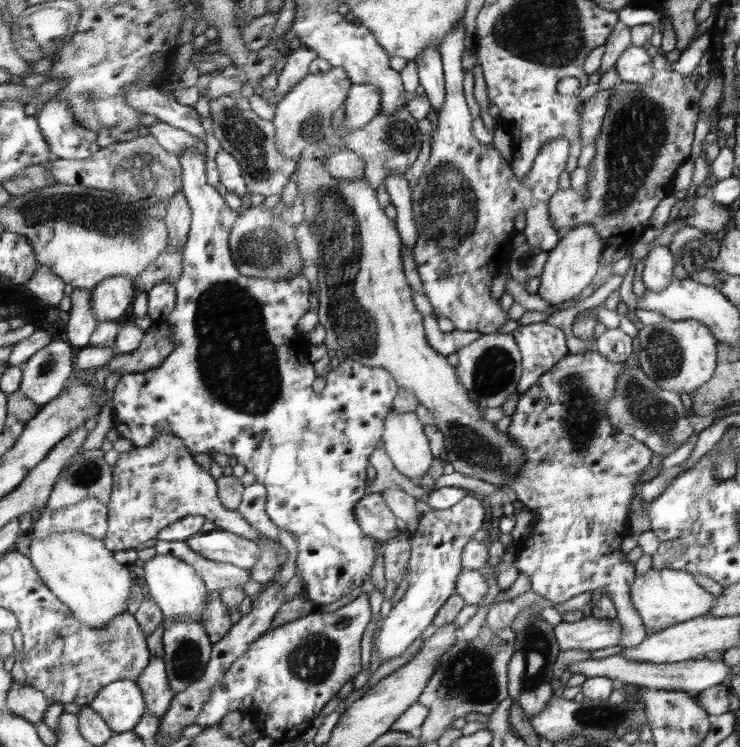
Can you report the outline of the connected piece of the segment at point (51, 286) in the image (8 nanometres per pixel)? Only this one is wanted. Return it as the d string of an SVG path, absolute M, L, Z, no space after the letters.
M39 265L36 274L24 286L50 308L58 307L65 296L65 283L46 266Z

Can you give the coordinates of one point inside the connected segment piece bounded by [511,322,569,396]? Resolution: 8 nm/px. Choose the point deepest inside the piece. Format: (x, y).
(542, 346)

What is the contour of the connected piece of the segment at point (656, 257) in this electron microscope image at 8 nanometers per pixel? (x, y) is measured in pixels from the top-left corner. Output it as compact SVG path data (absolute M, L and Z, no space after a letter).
M654 246L646 256L642 268L642 281L647 290L659 292L674 278L675 255L666 246Z

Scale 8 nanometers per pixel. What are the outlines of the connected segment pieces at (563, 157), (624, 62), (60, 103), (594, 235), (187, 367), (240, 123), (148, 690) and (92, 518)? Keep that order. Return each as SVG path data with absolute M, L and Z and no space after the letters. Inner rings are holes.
M464 17L462 19L458 19L456 21L456 25L452 25L452 29L450 29L450 33L446 33L445 38L441 39L439 43L439 52L441 54L442 64L443 64L443 73L445 80L445 101L444 105L442 105L442 109L440 109L440 113L438 113L438 122L436 122L436 128L434 128L434 135L432 135L432 143L431 143L431 151L428 161L426 162L426 166L424 168L424 172L418 178L418 184L411 188L412 190L412 212L414 212L414 220L416 220L416 230L418 230L417 234L418 239L416 239L416 243L413 245L413 257L416 262L418 268L418 274L420 275L420 280L422 281L422 289L426 294L428 299L430 299L430 303L432 303L432 307L434 307L433 316L436 319L447 318L454 323L454 327L461 331L478 331L481 334L494 334L499 332L500 326L504 323L504 320L508 321L508 314L504 314L502 312L502 308L500 308L500 304L492 298L492 292L490 292L490 284L492 284L492 280L496 278L498 272L500 272L500 268L504 267L504 252L500 252L500 250L510 250L510 236L512 236L512 232L514 232L514 216L516 216L516 210L524 212L526 214L527 210L520 210L520 208L528 208L528 206L534 206L541 201L548 201L556 190L558 190L558 176L564 172L564 166L566 166L569 160L569 148L570 142L566 139L558 139L552 142L548 142L545 146L542 146L540 152L538 152L538 157L532 166L532 170L530 170L529 174L526 174L526 178L517 178L517 176L513 172L513 168L509 165L509 161L496 150L491 144L480 144L474 136L472 136L472 112L470 112L470 108L468 108L468 104L466 104L466 100L464 100L464 94L462 94L462 80L464 80L464 68L462 68L462 64L460 64L460 56L462 56L462 52L466 50L466 46L464 46L464 38L466 38L466 32L464 32Z
M628 46L618 57L614 70L619 75L620 82L646 83L654 77L652 56L640 46Z
M54 95L44 102L38 114L38 122L40 123L42 134L50 144L50 150L57 158L68 161L84 160L95 156L100 149L97 144L98 132L92 132L78 124L78 120L72 116L72 112L68 110L66 100L58 100Z
M590 223L570 229L559 239L558 245L547 253L546 265L539 276L537 294L552 307L577 297L588 285L593 284L601 269L601 257L606 246L606 240L601 238L601 234Z
M188 148L186 152L178 154L182 165L182 193L191 208L191 225L187 242L183 246L182 255L182 272L178 280L173 285L176 293L175 306L172 313L166 318L165 324L172 328L172 344L174 349L165 361L153 370L139 373L122 375L112 398L112 409L114 412L115 422L113 424L113 436L124 437L129 440L133 447L145 447L158 437L162 432L172 432L174 436L181 438L190 451L194 454L201 452L213 457L216 454L227 454L235 456L237 462L243 464L248 472L255 476L255 482L263 484L267 490L265 504L266 515L276 524L276 527L288 530L297 536L298 556L296 558L295 575L303 578L303 591L305 598L309 598L316 606L330 604L342 596L352 592L353 589L363 584L366 576L372 576L371 571L378 553L375 548L377 541L370 538L362 530L354 517L354 507L365 496L368 477L366 476L366 466L368 466L368 457L376 450L378 441L381 440L385 432L385 419L391 412L391 405L397 394L397 380L390 375L390 372L384 368L370 368L365 363L360 364L354 360L346 358L340 360L336 369L328 372L326 375L326 387L322 394L316 394L312 390L314 382L314 368L312 362L308 360L308 342L300 342L300 334L296 330L298 320L308 312L308 292L310 284L304 276L295 276L292 280L268 280L266 278L252 278L247 274L242 275L240 268L236 266L233 260L232 248L229 246L229 237L233 232L234 225L240 212L234 210L226 203L224 191L220 187L214 187L206 181L206 158L198 152Z
M229 93L210 100L210 116L212 119L212 134L220 142L222 149L234 155L241 162L250 194L280 196L292 177L297 162L280 154L276 148L276 128L271 121L262 119L252 109L238 109L237 100Z
M152 656L150 664L136 682L145 694L146 710L150 709L157 718L162 718L176 696L168 684L163 657Z
M86 497L78 503L53 511L44 508L29 533L44 538L58 531L80 531L92 535L94 539L104 540L109 532L108 519L108 505L96 497Z

